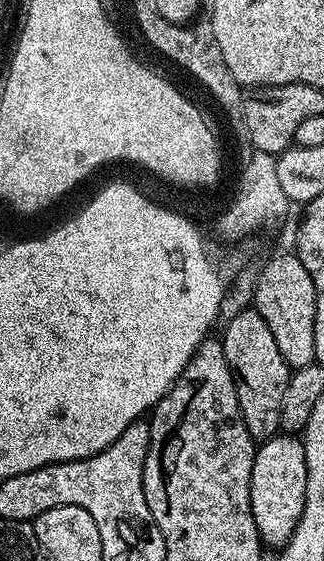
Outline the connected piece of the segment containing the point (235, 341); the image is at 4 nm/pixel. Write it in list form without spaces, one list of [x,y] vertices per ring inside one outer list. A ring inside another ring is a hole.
[[[241,310],[225,324],[226,331],[220,334],[220,341],[236,384],[242,419],[251,438],[261,444],[279,433],[282,425],[280,408],[284,404],[284,388],[288,388],[292,367],[284,360],[284,356],[280,356],[276,339],[268,324],[264,324],[264,316],[260,316],[258,310]]]

